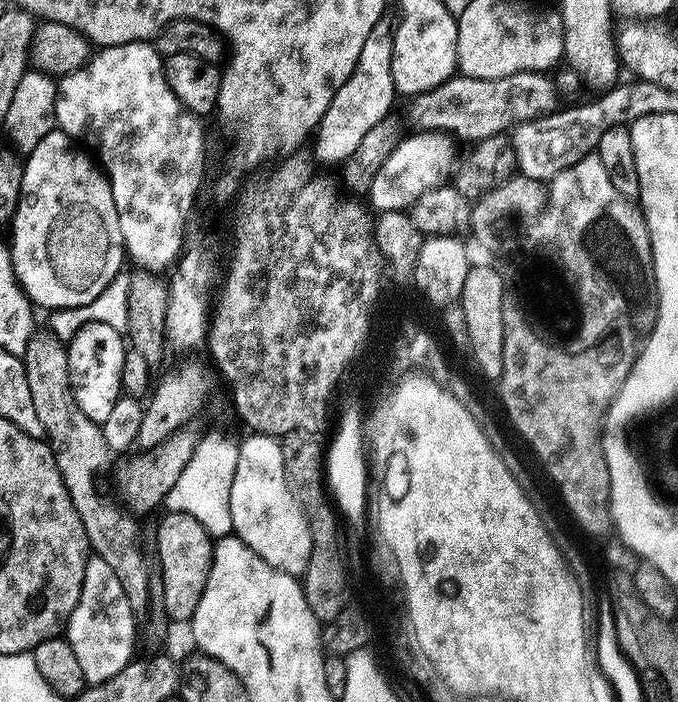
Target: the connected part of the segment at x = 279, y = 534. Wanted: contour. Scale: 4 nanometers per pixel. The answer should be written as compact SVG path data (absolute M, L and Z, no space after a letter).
M248 434L245 440L239 441L239 446L238 466L230 486L232 532L270 566L291 576L303 577L312 549L310 526L286 482L280 440L274 436Z

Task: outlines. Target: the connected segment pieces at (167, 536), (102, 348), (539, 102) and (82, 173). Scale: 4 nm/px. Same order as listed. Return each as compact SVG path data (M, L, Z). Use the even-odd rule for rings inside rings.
M165 511L163 515L156 528L156 556L160 559L158 575L162 578L162 611L169 621L188 622L198 610L198 602L202 602L202 594L206 590L206 582L212 569L214 540L202 526L202 522L198 522L198 518L190 518L190 514Z
M90 321L81 326L67 341L69 344L66 344L70 394L82 413L99 425L104 423L114 402L122 395L120 375L126 351L126 340L122 337L120 330L101 321Z
M547 71L514 73L498 80L479 80L473 76L457 74L440 85L440 96L432 96L432 120L428 124L444 124L452 128L453 141L491 141L499 132L515 126L524 126L543 117L541 108L551 113L548 96L558 90L558 84L548 77ZM444 108L444 112L440 112Z
M54 130L46 134L46 138L42 138L32 152L27 153L22 178L24 195L20 197L16 215L10 221L13 270L24 295L33 305L41 304L44 308L55 310L85 307L94 302L126 264L122 226L118 222L112 186L107 175L94 163L93 157L75 147L79 148L71 136Z

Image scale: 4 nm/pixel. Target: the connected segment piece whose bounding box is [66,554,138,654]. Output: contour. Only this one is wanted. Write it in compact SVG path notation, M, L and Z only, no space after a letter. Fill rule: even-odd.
M92 554L88 557L80 602L68 619L66 636L80 636L80 640L68 640L70 646L74 646L74 654L80 654L80 648L92 650L106 646L114 637L118 638L122 647L128 648L131 640L138 636L138 621L130 610L130 602L126 602L122 582L118 582L118 574L114 574L114 570L110 570L110 565L102 562L102 558L98 555ZM90 594L98 596L106 606L112 600L116 600L106 608L106 614L102 614L100 620L96 620L96 616L90 616Z

